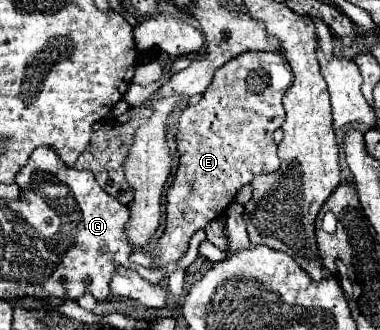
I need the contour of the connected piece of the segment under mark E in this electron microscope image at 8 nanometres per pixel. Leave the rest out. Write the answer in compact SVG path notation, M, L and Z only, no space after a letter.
M245 52L223 64L203 98L183 110L177 132L179 166L165 200L167 228L155 248L159 264L183 258L195 230L219 218L253 176L279 170L273 132L285 120L281 100L291 88L291 80L291 66L281 54Z

